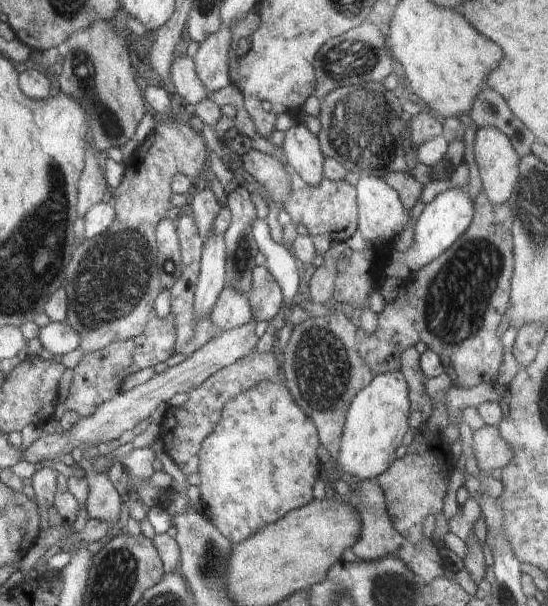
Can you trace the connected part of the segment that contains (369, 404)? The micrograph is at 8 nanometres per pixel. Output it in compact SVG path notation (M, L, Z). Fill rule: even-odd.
M400 370L374 377L354 396L348 406L337 454L339 470L344 475L362 481L370 481L386 472L402 452L401 443L410 428L410 412L408 386Z

